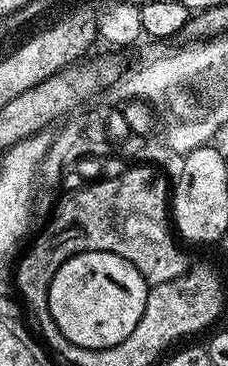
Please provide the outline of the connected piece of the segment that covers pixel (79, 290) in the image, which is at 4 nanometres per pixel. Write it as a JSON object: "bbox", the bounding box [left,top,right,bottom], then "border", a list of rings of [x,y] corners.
{"bbox":[49,252,148,350],"border":[[[82,252],[69,257],[53,274],[49,310],[69,342],[98,350],[117,346],[133,334],[133,326],[145,314],[148,291],[147,279],[125,258],[108,252]]]}

